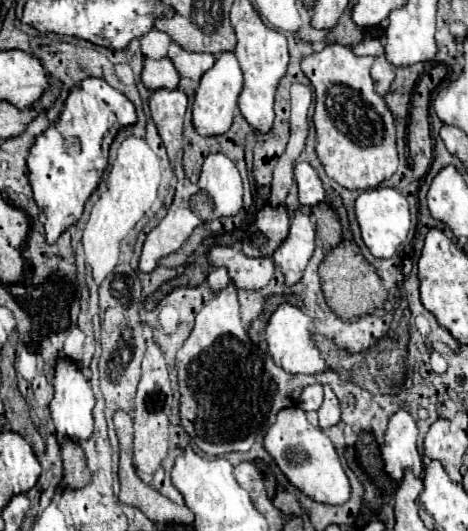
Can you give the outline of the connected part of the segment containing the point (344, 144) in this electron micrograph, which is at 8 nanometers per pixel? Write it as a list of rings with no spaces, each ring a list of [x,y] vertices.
[[[328,44],[322,52],[310,54],[302,60],[302,72],[308,76],[316,92],[316,108],[314,108],[312,122],[316,128],[318,160],[322,162],[326,174],[348,190],[376,188],[384,180],[388,180],[398,168],[394,118],[384,98],[374,90],[370,66],[372,66],[370,56],[354,56],[352,48],[342,46],[342,44]]]

